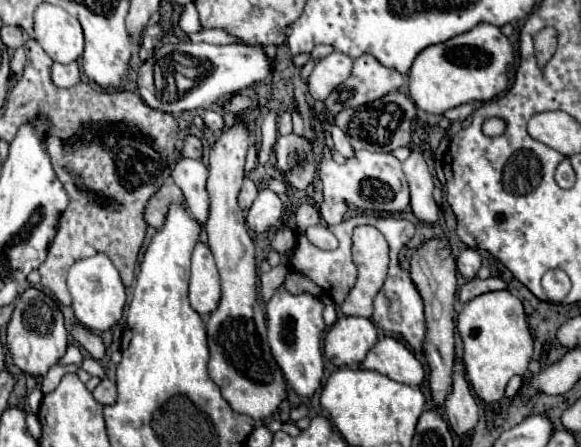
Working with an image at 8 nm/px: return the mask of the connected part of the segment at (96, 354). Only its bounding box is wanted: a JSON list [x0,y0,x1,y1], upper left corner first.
[72,325,106,359]

